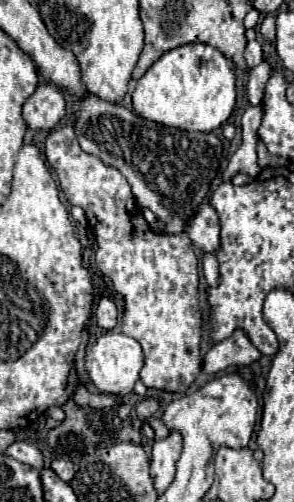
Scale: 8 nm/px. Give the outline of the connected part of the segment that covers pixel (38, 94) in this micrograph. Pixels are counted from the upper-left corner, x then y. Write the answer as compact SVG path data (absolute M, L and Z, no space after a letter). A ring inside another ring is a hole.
M48 83L38 85L38 89L26 99L22 115L30 129L50 131L66 115L66 101L62 91Z

